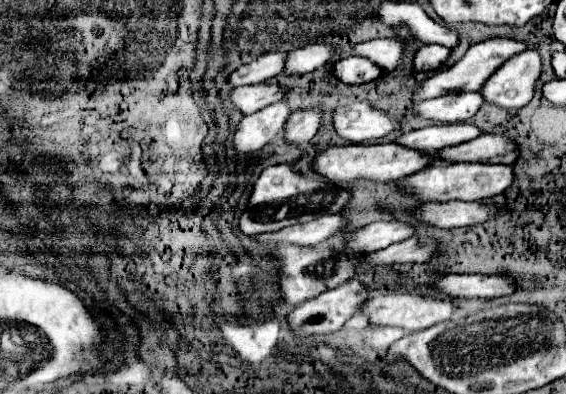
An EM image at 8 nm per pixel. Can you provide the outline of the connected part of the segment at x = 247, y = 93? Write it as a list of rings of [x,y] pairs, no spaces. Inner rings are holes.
[[[257,83],[257,85],[245,85],[245,87],[233,89],[233,93],[229,95],[229,101],[243,115],[251,115],[251,113],[263,109],[265,105],[281,101],[285,97],[285,93],[287,93],[287,89],[281,85]]]

